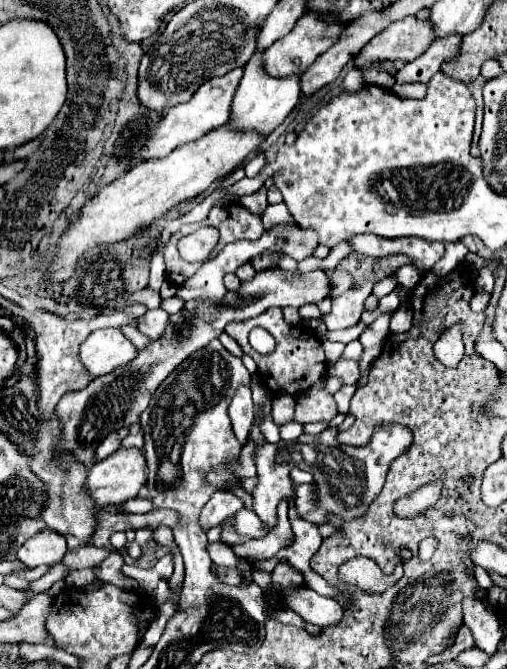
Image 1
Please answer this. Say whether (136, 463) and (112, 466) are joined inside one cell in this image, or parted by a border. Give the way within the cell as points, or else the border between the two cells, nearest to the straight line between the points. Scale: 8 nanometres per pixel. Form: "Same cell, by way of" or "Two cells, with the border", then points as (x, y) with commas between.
Same cell, by way of (114, 471)

